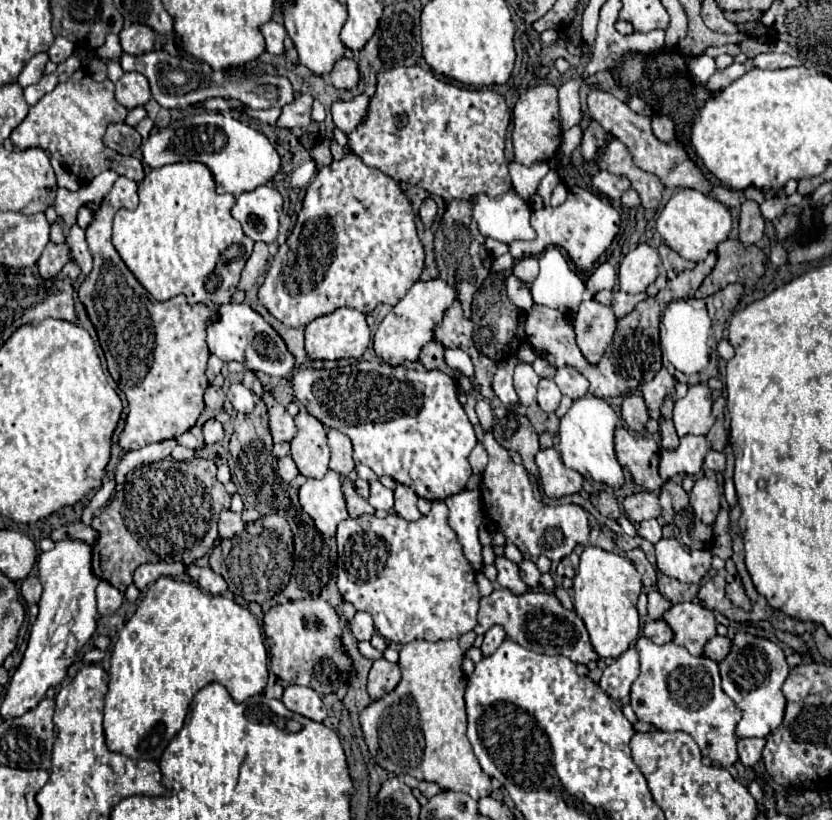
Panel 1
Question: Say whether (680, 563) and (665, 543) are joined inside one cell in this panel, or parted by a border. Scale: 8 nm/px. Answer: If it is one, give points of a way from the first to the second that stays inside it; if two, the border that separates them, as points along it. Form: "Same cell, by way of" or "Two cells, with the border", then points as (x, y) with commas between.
Same cell, by way of (672, 565)

